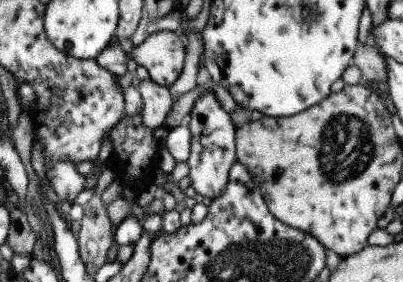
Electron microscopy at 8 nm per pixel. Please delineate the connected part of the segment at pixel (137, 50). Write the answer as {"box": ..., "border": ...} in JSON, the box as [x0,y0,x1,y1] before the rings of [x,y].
{"box":[127,31,185,86],"border":[[[159,31],[151,33],[143,43],[135,46],[131,53],[127,54],[129,61],[134,60],[137,65],[147,68],[150,78],[159,85],[171,86],[179,77],[185,64],[185,40],[179,32]]]}

